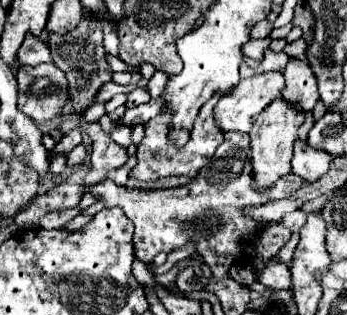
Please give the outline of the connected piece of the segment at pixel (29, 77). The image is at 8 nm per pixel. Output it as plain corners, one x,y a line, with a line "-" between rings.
54,63
18,67
18,109
34,121
54,121
68,101
68,81

